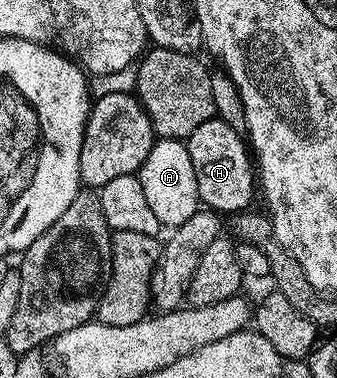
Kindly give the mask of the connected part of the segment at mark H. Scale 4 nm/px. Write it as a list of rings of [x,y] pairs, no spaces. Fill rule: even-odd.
[[[218,115],[209,118],[197,131],[185,139],[193,171],[197,175],[200,202],[219,215],[241,213],[252,208],[251,200],[257,197],[257,173],[248,142],[240,130],[230,126]]]

